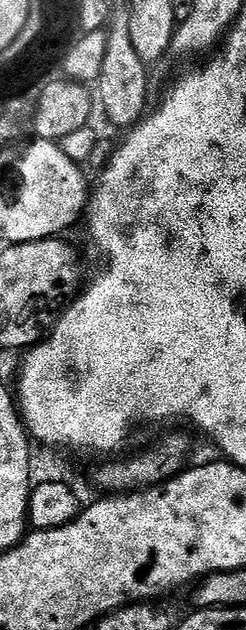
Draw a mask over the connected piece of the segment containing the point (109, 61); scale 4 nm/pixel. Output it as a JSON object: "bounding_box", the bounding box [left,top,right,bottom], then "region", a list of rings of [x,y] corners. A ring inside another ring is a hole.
{"bounding_box":[94,22,149,130],"region":[[[120,22],[117,28],[109,27],[106,35],[106,58],[102,58],[102,74],[94,85],[98,104],[104,107],[104,116],[116,128],[131,130],[144,119],[149,111],[148,104],[148,72],[149,65],[138,58],[138,53],[130,42],[130,30],[127,23]],[[100,95],[100,100],[99,96]]]}

